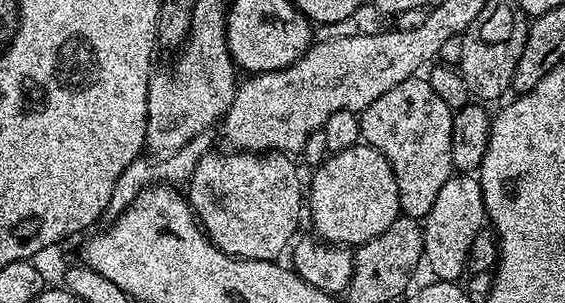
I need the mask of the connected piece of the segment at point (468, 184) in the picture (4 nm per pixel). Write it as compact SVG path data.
M453 174L438 190L438 198L434 206L430 206L430 214L422 221L424 230L424 260L426 268L438 280L459 281L468 267L470 245L474 238L485 227L486 213L479 179L472 174Z

